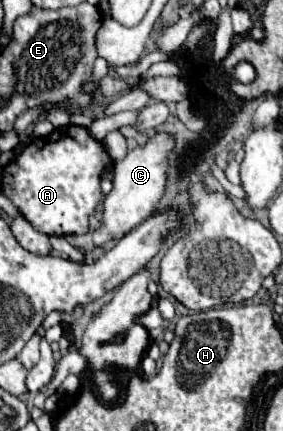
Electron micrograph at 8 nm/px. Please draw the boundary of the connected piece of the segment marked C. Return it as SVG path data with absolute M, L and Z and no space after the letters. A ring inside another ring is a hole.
M155 133L145 145L131 149L123 161L115 163L113 191L103 201L103 223L101 229L89 231L85 235L69 235L65 237L73 247L81 251L93 251L95 247L105 245L111 239L121 239L125 233L143 223L157 207L157 203L165 195L165 185L169 179L169 155L175 149L175 137L169 133Z

